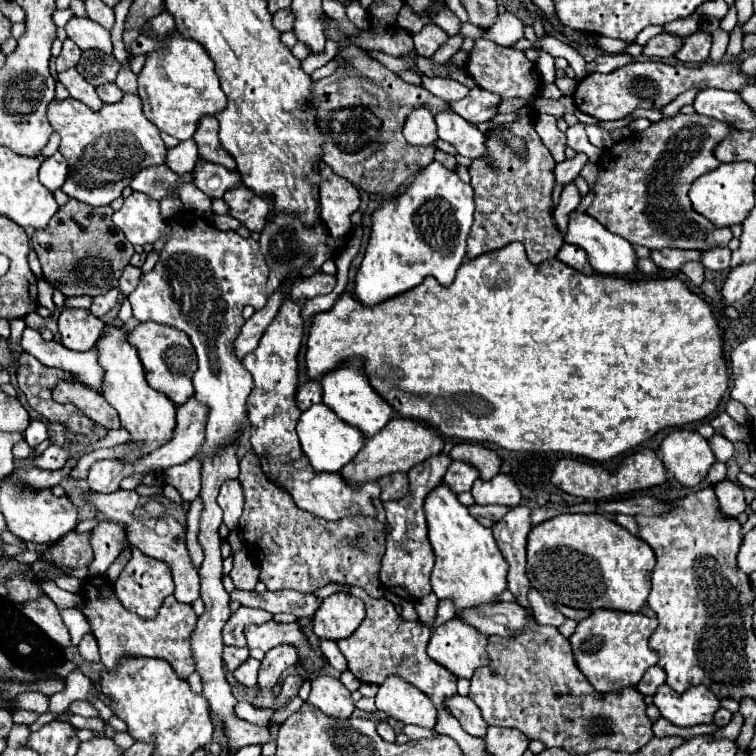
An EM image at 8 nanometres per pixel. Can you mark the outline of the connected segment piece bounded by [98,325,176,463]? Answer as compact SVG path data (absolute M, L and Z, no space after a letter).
M110 325L106 327L106 331L108 331L106 337L98 345L98 361L106 369L104 399L118 411L122 427L130 433L130 439L126 441L126 445L132 445L132 443L142 445L140 449L134 449L134 451L126 453L124 457L120 457L120 459L124 459L124 463L134 463L140 457L150 455L154 449L166 445L172 439L172 433L176 429L176 405L166 395L154 391L146 383L138 353L134 351L134 347L130 343L126 343L124 331L114 329Z

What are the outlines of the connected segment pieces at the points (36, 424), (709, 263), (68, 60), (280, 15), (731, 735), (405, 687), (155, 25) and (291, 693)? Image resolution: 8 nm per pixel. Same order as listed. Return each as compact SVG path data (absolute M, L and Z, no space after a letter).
M30 421L30 425L28 425L28 429L24 431L24 439L28 441L28 445L32 445L32 447L36 447L36 445L40 445L48 435L46 435L46 423L44 421Z
M708 249L702 251L702 265L710 271L726 271L730 267L730 249Z
M66 39L64 47L62 47L62 53L56 57L56 71L62 73L62 71L66 71L70 67L76 67L76 63L80 59L80 53L82 51L78 49L78 45L74 45L70 39Z
M280 9L278 13L274 13L274 21L272 23L282 33L290 31L294 27L294 13L292 13L292 9Z
M734 713L734 719L732 719L726 727L716 729L716 731L712 733L712 737L714 737L714 739L730 739L730 741L736 741L736 737L738 737L738 733L740 733L740 727L742 727L742 715L740 715L740 713Z
M390 675L380 685L376 693L376 707L402 723L412 723L426 729L434 729L436 725L436 707L430 697L398 675Z
M162 11L158 17L154 17L154 19L150 19L150 23L148 23L148 27L152 27L154 29L154 33L158 33L158 35L166 35L166 33L170 33L172 29L174 29L174 17L168 13L168 11Z
M298 675L286 677L284 683L282 683L282 689L280 689L280 699L292 699L292 697L296 697L300 685L302 685L302 679Z

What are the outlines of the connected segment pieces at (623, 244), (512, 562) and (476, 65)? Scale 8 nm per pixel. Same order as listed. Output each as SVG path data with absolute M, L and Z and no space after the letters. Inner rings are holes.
M572 211L570 217L568 217L568 227L566 227L562 237L564 237L566 243L572 243L572 245L584 249L586 255L588 255L590 265L598 273L604 273L604 275L634 275L634 273L638 273L636 253L634 253L632 245L626 239L622 239L620 235L614 235L614 233L606 231L606 227L602 227L588 213Z
M522 505L510 509L506 517L492 527L494 539L508 561L508 589L524 609L530 609L530 581L526 577L526 539L530 529L530 509Z
M476 39L476 45L474 45L474 49L470 51L466 69L468 69L468 73L472 75L472 79L476 81L478 87L496 93L496 95L500 95L502 99L512 99L512 97L534 99L534 97L538 97L540 75L538 75L534 63L530 63L530 61L526 59L524 51L504 49L504 47L498 47L496 43L492 43L492 41Z

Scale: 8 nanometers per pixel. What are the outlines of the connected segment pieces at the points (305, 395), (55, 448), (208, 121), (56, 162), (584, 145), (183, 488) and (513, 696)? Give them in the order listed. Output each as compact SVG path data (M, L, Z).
M316 379L306 381L306 383L298 389L296 401L298 401L298 407L300 407L302 411L306 411L306 409L310 409L312 405L320 403L320 401L322 401L322 387L320 387L320 381L316 381Z
M50 445L44 453L42 453L42 457L40 459L30 459L30 461L16 461L16 463L32 463L32 465L36 465L36 467L42 467L42 469L50 469L50 471L54 471L54 469L58 469L58 467L62 467L64 463L66 463L66 459L70 457L70 451L72 447L62 447L62 445Z
M204 117L194 133L194 141L198 143L200 159L224 165L228 171L236 169L234 159L222 149L218 139L218 119L216 117Z
M60 153L42 161L40 181L46 185L46 189L50 189L54 193L56 189L60 189L64 185L66 177L68 177L68 161Z
M576 123L576 125L568 127L566 137L568 137L568 145L570 145L574 151L578 151L578 153L586 153L588 159L590 159L590 163L596 163L596 161L600 159L602 151L588 141L588 135L586 135L582 123Z
M190 459L182 465L174 465L164 471L164 483L178 489L184 501L194 501L200 493L200 461Z
M530 619L526 631L520 635L490 639L488 655L490 665L474 673L468 695L480 707L488 725L520 729L528 739L540 739L546 747L560 747L572 755L586 755L596 749L634 753L652 739L652 721L646 715L644 695L638 695L636 687L626 687L626 691L618 695L598 695L582 671L578 671L570 651L570 641L562 637L558 629L538 625Z

